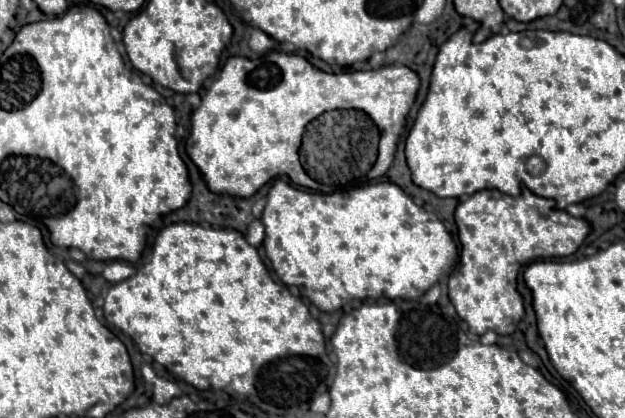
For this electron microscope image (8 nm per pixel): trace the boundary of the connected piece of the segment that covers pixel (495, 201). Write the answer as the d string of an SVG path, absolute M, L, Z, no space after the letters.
M498 189L478 191L456 207L456 225L462 243L460 278L449 278L448 295L474 335L484 335L490 329L498 335L512 335L524 315L524 299L516 287L520 269L536 259L576 253L590 233L590 223L584 217L574 217L558 209L552 199L538 197L528 189L522 189L518 197Z

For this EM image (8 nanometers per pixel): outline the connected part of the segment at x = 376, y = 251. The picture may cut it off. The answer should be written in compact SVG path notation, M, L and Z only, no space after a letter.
M276 179L272 189L268 191L268 201L262 213L262 223L266 227L266 237L264 237L264 249L268 259L272 261L274 271L278 273L280 281L286 285L294 285L300 289L300 293L304 297L308 297L318 309L322 311L336 311L340 309L344 303L352 301L352 299L418 299L420 295L424 295L442 273L448 271L448 255L450 255L450 265L454 263L458 249L456 243L452 239L452 235L446 231L444 223L438 219L436 213L428 213L424 211L424 207L418 207L410 195L406 195L396 183L376 183L376 185L364 185L364 187L356 187L352 191L342 191L324 195L324 193L310 193L306 189L296 189L290 183L286 183L284 179Z

